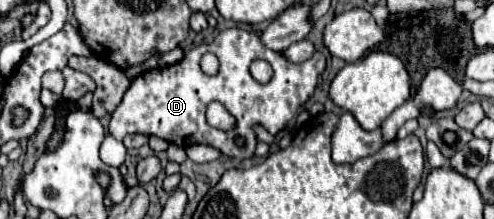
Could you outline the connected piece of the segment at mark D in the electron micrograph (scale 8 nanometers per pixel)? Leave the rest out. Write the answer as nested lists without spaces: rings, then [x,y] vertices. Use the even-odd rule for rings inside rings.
[[[227,28],[219,32],[211,44],[191,48],[181,62],[165,68],[153,68],[133,78],[121,104],[111,116],[109,134],[115,140],[123,140],[127,134],[159,136],[183,148],[189,144],[209,144],[233,158],[251,158],[257,146],[257,138],[251,126],[263,124],[273,136],[283,130],[301,110],[301,106],[311,98],[323,68],[325,56],[321,52],[315,52],[315,56],[307,62],[293,64],[283,58],[283,54],[265,48],[259,34],[241,28]],[[205,52],[213,52],[219,58],[217,76],[205,76],[201,72],[199,60]],[[257,58],[267,60],[273,68],[273,76],[267,84],[259,84],[249,74],[249,66]],[[213,100],[221,102],[237,118],[237,126],[233,130],[223,132],[207,124],[205,110]],[[237,138],[243,138],[245,146],[239,146]]]

